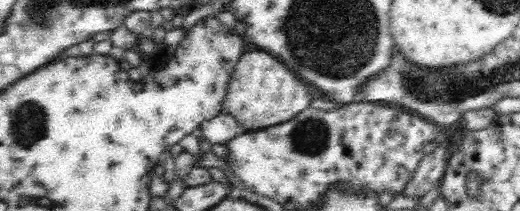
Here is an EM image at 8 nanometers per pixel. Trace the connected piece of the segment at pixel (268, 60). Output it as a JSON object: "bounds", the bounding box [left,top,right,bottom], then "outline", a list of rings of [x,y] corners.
{"bounds":[226,52,318,130],"outline":[[[248,52],[241,56],[240,62],[237,62],[232,70],[229,81],[228,98],[226,98],[227,112],[230,112],[230,115],[246,130],[263,129],[286,122],[300,111],[315,105],[318,98],[312,88],[295,71],[291,71],[284,63],[264,52]]]}

